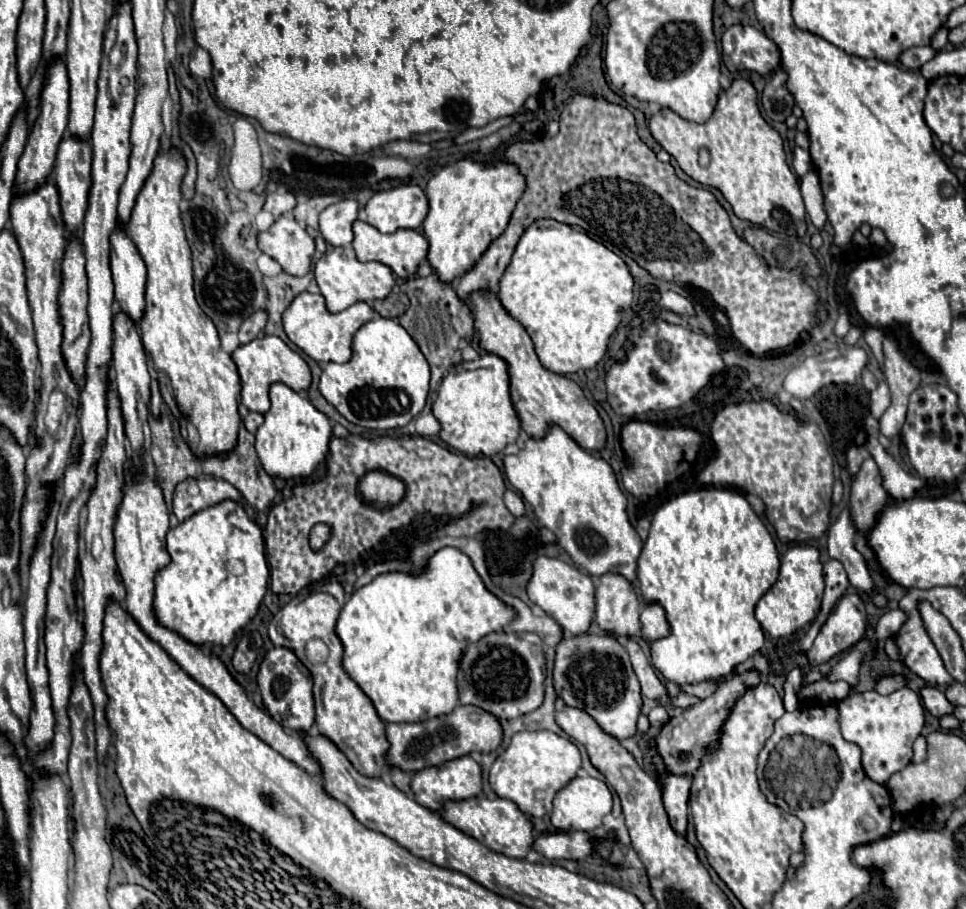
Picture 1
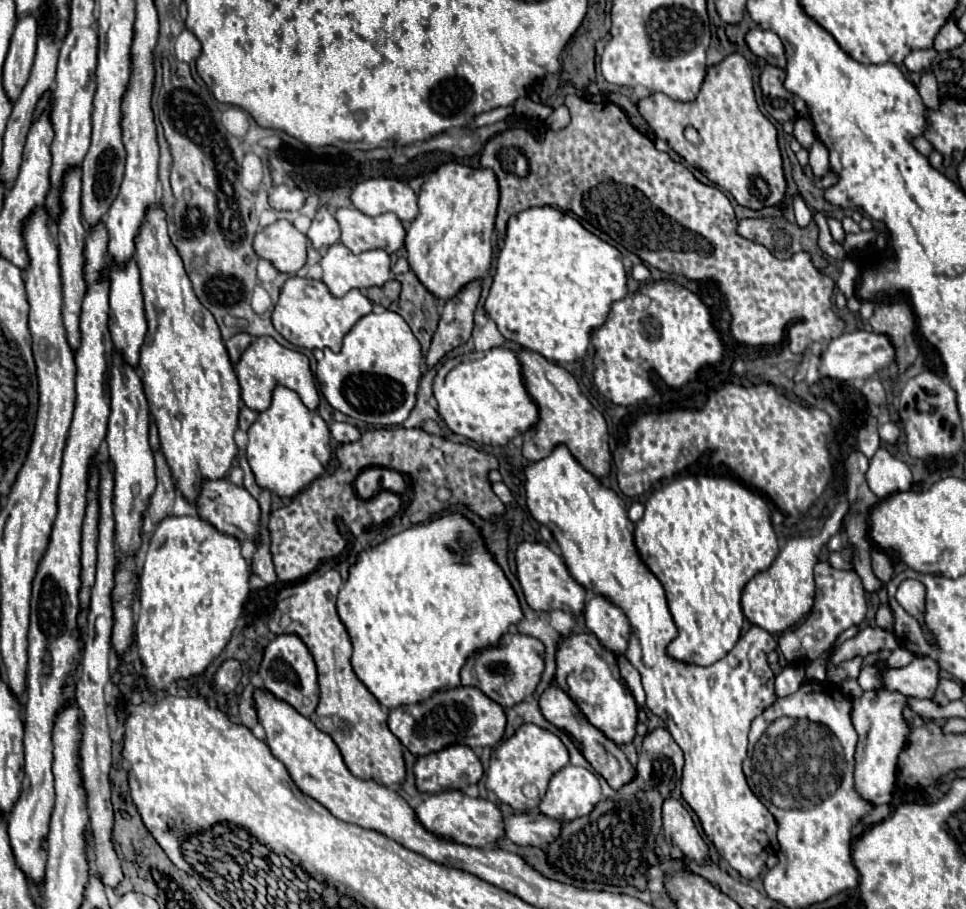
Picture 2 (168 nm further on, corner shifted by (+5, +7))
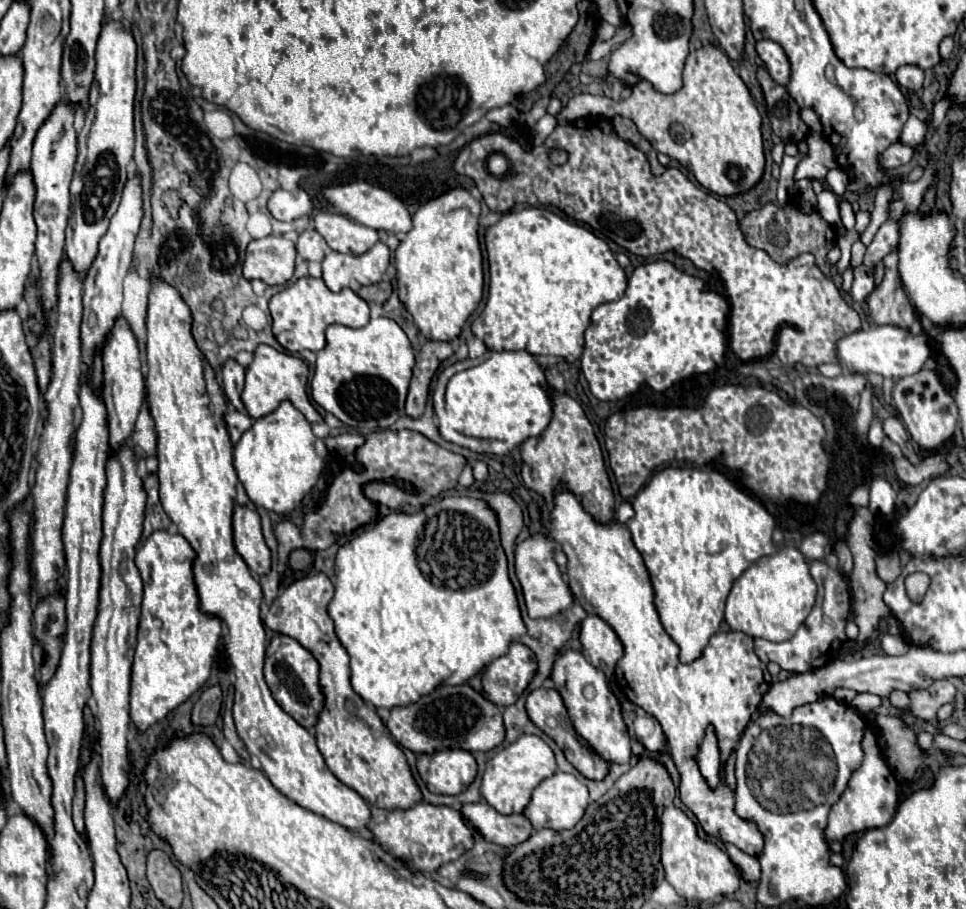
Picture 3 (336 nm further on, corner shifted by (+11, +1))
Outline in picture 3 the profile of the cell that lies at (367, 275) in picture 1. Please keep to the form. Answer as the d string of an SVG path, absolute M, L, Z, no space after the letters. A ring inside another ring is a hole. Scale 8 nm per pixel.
M381 241L363 255L343 255L329 251L323 259L323 281L335 293L345 287L373 285L383 279L389 261L391 251Z

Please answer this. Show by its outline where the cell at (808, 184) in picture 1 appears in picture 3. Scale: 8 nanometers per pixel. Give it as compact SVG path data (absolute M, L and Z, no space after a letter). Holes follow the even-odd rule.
M811 133L807 137L809 155L803 157L795 169L795 179L825 179L827 171L837 167L833 145L825 141L821 133Z

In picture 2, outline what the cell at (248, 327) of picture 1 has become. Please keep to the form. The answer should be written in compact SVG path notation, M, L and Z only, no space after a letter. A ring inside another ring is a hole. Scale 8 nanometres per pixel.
M237 333L237 335L233 335L231 339L227 339L225 341L225 347L227 347L227 351L229 351L229 357L231 357L231 361L235 363L239 357L241 357L241 353L247 349L247 345L253 341L253 337L249 335L249 333Z

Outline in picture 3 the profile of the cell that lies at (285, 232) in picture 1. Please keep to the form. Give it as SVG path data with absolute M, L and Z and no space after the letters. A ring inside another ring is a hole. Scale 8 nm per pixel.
M285 237L255 239L247 245L243 263L243 277L247 281L261 279L267 285L283 285L293 277L295 269L295 243Z

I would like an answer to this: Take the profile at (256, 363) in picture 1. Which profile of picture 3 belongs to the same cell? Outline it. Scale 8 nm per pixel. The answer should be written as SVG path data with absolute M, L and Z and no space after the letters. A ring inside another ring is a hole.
M259 345L255 349L253 363L245 371L245 389L241 393L245 411L249 413L251 419L261 419L273 413L273 409L277 409L281 401L291 401L305 415L309 423L323 423L323 417L317 413L317 409L311 405L307 397L307 375L309 367L301 359L281 353L269 345Z

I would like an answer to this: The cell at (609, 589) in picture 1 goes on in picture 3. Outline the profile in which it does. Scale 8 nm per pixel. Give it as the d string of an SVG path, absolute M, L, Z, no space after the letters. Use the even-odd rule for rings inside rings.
M587 615L587 619L581 623L579 637L589 663L601 669L607 675L607 679L611 679L615 663L623 657L623 645L615 631L601 617Z

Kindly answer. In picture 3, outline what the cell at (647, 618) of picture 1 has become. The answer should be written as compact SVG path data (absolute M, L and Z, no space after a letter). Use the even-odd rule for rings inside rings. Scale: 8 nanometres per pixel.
M559 487L555 491L555 501L553 501L551 507L553 509L549 511L549 515L547 517L543 515L543 521L545 521L549 535L563 547L563 551L569 559L569 563L567 563L569 587L571 587L573 595L577 597L577 601L581 603L581 607L589 615L599 615L603 621L607 621L609 627L621 639L625 655L615 667L615 681L617 681L619 687L623 687L629 701L643 707L647 713L651 713L661 723L661 727L667 735L669 753L671 753L671 757L673 757L673 761L675 761L675 765L681 773L681 787L679 787L681 801L695 813L695 817L699 819L705 833L715 835L723 843L733 843L735 847L739 847L747 855L759 857L761 851L763 851L763 835L759 833L759 829L751 821L739 819L735 815L733 793L723 783L715 791L711 791L707 787L707 781L701 777L697 763L693 759L693 755L697 753L697 749L703 741L705 727L709 723L713 723L715 731L717 731L717 739L719 739L721 757L725 761L727 755L739 745L739 737L741 737L745 725L749 723L751 715L757 711L757 705L761 703L761 697L769 689L771 675L767 671L767 665L755 655L753 639L745 633L721 631L721 633L715 633L709 639L709 645L705 645L705 651L701 653L699 659L695 659L693 663L687 663L687 665L681 663L679 661L679 647L665 633L665 629L659 621L659 615L655 611L653 587L651 587L651 581L649 581L649 573L645 569L645 563L643 563L639 551L635 549L635 545L631 541L631 533L617 521L613 521L609 525L597 523L589 513L583 511L581 503L565 487Z

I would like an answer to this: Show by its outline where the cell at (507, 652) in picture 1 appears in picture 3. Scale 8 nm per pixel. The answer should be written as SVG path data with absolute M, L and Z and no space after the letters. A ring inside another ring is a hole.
M511 643L509 653L497 657L481 673L483 693L495 705L513 705L533 679L535 671L537 661L533 651L523 643Z

